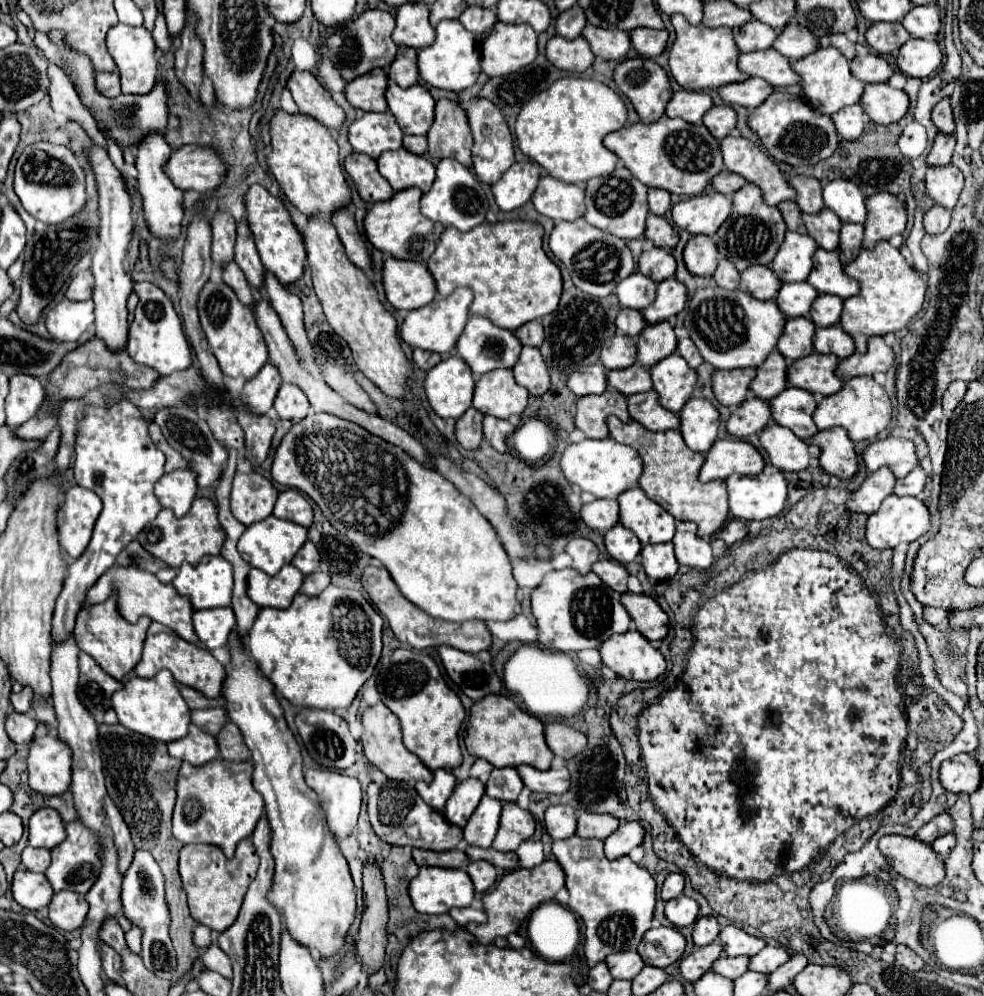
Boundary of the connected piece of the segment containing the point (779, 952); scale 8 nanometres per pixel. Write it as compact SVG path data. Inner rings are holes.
M766 945L760 953L756 953L754 957L750 957L750 969L758 971L758 973L766 973L770 975L778 965L786 963L790 959L790 953L784 947L772 947Z

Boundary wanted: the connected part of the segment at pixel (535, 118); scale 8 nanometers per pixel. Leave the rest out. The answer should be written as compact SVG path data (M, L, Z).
M564 77L540 91L522 107L516 119L516 141L524 155L564 183L584 183L598 175L610 175L618 157L602 145L602 139L624 127L628 109L604 83L582 77Z

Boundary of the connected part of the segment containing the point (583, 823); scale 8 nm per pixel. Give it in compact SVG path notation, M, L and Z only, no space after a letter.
M580 813L578 815L578 837L594 837L594 839L606 839L618 829L618 819L612 815L600 815L600 813Z

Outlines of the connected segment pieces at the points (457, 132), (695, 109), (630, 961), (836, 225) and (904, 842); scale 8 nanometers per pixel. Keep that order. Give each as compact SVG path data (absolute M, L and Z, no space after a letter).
M438 99L436 101L436 117L428 131L428 153L436 159L454 157L462 165L472 165L470 149L472 149L470 125L466 123L466 111L458 101Z
M678 91L672 95L666 115L680 117L688 123L702 123L702 117L712 107L712 97L708 93L694 93L694 91Z
M624 951L624 953L608 955L606 965L608 965L614 979L634 979L644 967L642 957L636 951Z
M822 209L816 215L802 215L806 227L808 227L808 235L826 251L838 249L840 243L840 227L842 221L838 219L838 215L834 215L832 211Z
M886 835L880 839L878 847L902 877L918 885L934 887L946 875L946 869L942 867L944 861L928 843L916 837Z

